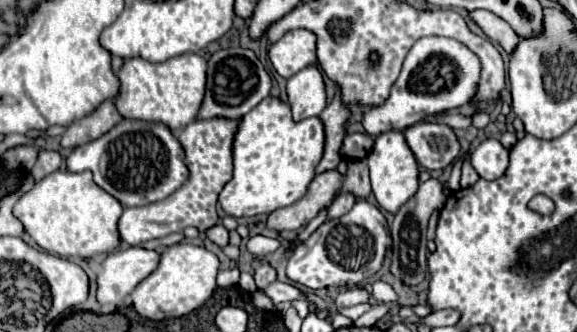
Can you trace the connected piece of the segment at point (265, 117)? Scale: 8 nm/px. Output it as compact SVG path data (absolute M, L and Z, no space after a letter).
M265 97L249 115L239 121L233 137L233 177L221 189L221 209L231 217L267 215L279 207L299 201L323 155L325 131L319 117L293 121L291 107L279 97Z

